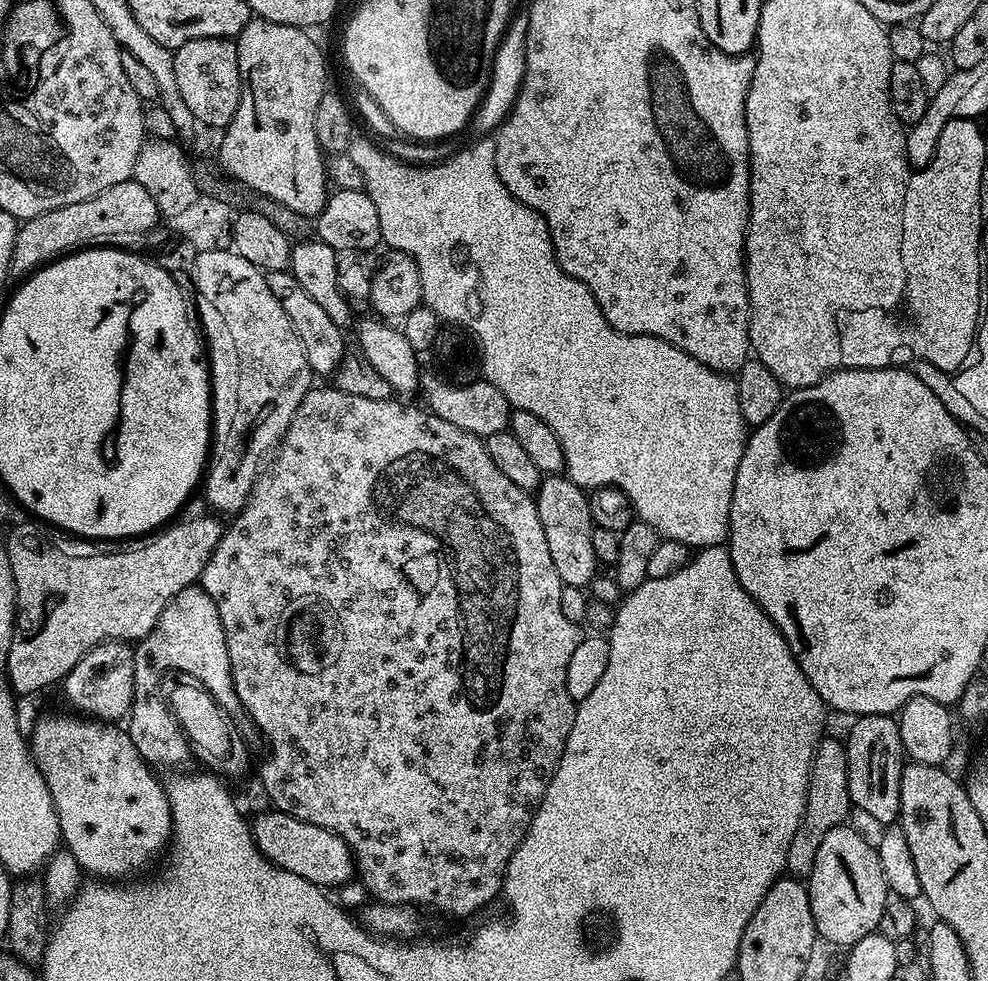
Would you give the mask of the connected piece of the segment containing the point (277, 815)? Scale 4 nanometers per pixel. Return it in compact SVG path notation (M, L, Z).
M279 810L267 811L250 825L255 851L267 863L290 870L290 874L298 874L298 878L306 878L306 882L314 882L325 890L335 890L353 879L354 857L338 834Z

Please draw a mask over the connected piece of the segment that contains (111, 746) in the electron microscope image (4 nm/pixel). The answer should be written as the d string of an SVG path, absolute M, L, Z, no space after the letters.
M79 715L72 716L44 716L36 724L32 736L30 732L30 755L35 760L38 770L42 774L42 778L46 782L46 786L50 790L50 798L54 802L54 810L58 814L58 822L60 823L60 838L63 847L67 849L74 858L78 858L78 866L81 873L90 875L92 878L99 878L104 882L120 882L131 872L140 872L160 851L163 853L169 847L172 838L172 811L170 810L170 802L168 794L163 783L156 781L157 773L142 758L142 754L138 754L138 746L134 746L134 742L128 737L127 731L123 727L117 726L112 722L101 722L91 718L81 718Z

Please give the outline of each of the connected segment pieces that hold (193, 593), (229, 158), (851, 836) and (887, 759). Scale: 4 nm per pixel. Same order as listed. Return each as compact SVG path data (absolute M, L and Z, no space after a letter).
M199 586L187 588L168 603L166 610L162 610L160 619L166 624L168 620L169 630L176 632L177 638L180 639L180 648L169 647L168 664L172 668L171 671L185 672L188 675L185 677L189 681L199 684L201 688L208 691L210 698L214 698L216 705L231 717L239 731L241 728L242 731L251 733L254 728L252 719L246 715L238 694L234 690L226 634L222 626L222 618L218 614L218 606L214 606L214 598L210 598L210 594L206 594Z
M259 18L249 19L247 26L234 40L236 49L238 50L238 66L240 67L240 101L238 102L238 110L234 114L232 121L229 122L228 127L223 129L221 136L224 137L221 140L219 137L218 148L220 144L220 164L225 168L223 171L229 177L236 179L238 182L245 183L247 187L252 187L258 194L266 198L272 198L274 201L280 202L282 206L297 211L298 214L315 218L324 209L324 204L330 195L330 181L326 171L326 156L320 147L318 138L315 136L315 115L318 109L318 102L329 87L329 84L328 72L324 69L324 56L320 53L319 46L308 35L309 33L303 28L286 26L285 24L261 20Z
M851 826L830 830L818 846L814 870L806 877L810 910L819 939L841 946L851 946L880 928L882 910L890 899L888 883L878 862L876 845Z
M891 715L857 716L851 723L852 729L849 730L848 736L846 735L846 747L848 749L848 793L852 799L852 808L867 812L881 826L887 826L900 815L900 783L906 757L899 723Z

